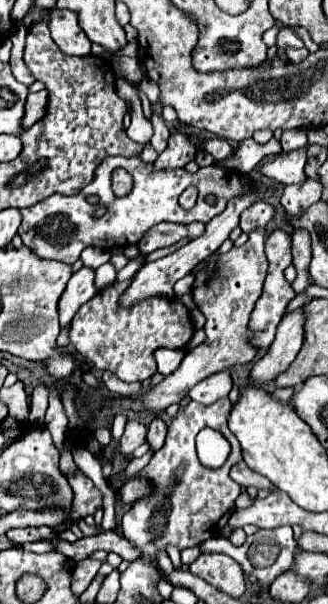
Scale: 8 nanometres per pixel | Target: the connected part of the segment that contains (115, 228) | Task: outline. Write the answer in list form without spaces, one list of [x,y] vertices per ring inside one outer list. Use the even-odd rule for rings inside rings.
[[[107,157],[103,163],[97,167],[97,173],[93,181],[77,195],[65,197],[65,195],[51,195],[45,201],[39,201],[33,207],[21,209],[23,221],[19,227],[19,235],[23,243],[33,249],[41,259],[53,259],[53,261],[63,261],[67,265],[75,263],[85,247],[101,247],[101,249],[115,249],[115,247],[125,247],[127,243],[133,245],[137,243],[151,227],[155,227],[161,221],[167,223],[181,223],[189,225],[193,221],[209,223],[215,215],[223,213],[225,205],[233,197],[247,195],[251,189],[253,181],[247,181],[239,173],[233,173],[225,167],[201,167],[197,173],[189,173],[187,169],[173,169],[173,171],[157,171],[153,169],[151,163],[141,161],[139,157]],[[123,167],[129,171],[135,179],[135,187],[125,199],[117,199],[111,191],[111,173]],[[195,185],[199,189],[199,199],[193,209],[183,209],[179,205],[179,195],[189,187]],[[213,193],[217,197],[217,205],[205,203],[205,195]],[[109,205],[109,211],[95,219],[93,213],[97,207]]]

